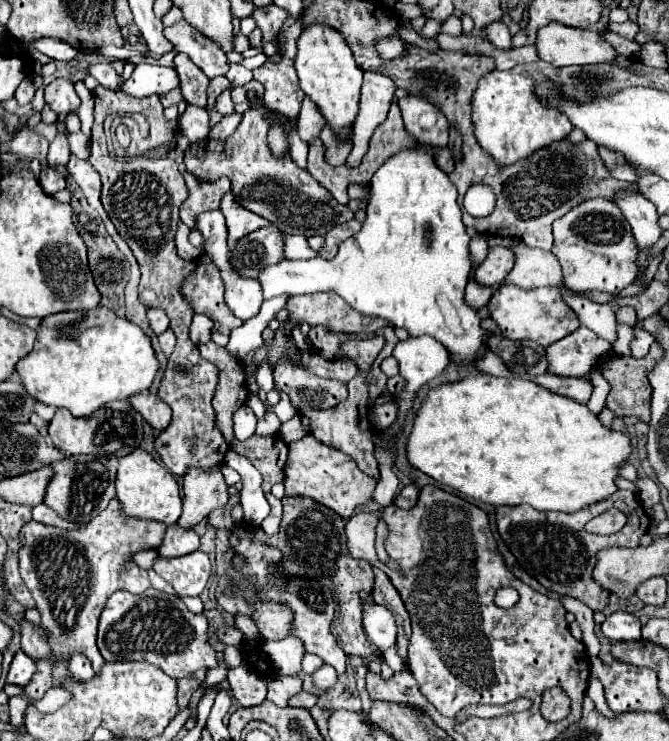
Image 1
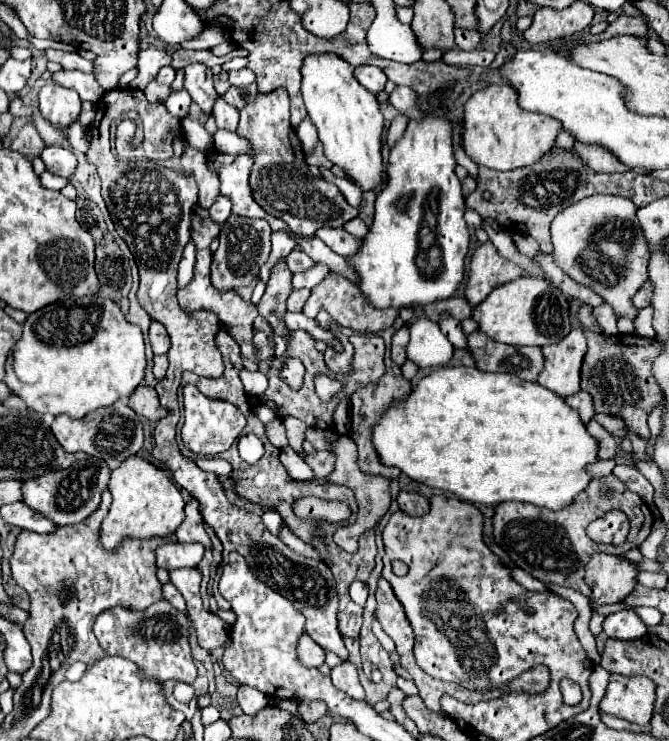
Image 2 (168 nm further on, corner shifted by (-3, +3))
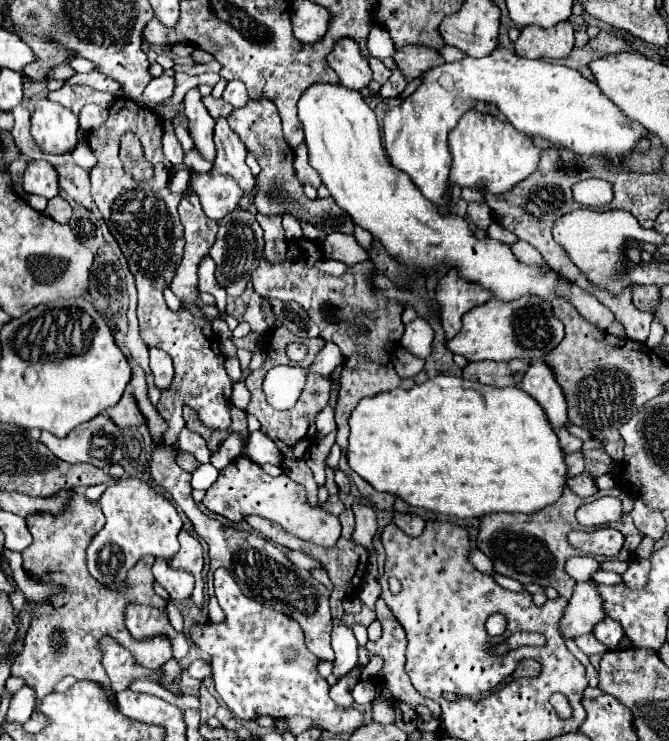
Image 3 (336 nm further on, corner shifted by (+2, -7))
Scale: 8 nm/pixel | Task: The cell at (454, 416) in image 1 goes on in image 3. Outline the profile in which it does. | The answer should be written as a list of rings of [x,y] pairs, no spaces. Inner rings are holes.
[[[442,374],[432,380],[426,380],[424,384],[414,386],[410,390],[396,388],[396,390],[382,392],[372,398],[362,398],[358,402],[358,406],[352,410],[348,424],[350,424],[350,438],[348,438],[350,468],[354,472],[358,472],[366,482],[370,482],[380,492],[392,492],[392,494],[400,496],[404,502],[424,508],[424,510],[432,510],[432,512],[440,512],[440,514],[456,516],[456,518],[482,518],[492,512],[530,514],[530,512],[538,512],[538,510],[554,504],[554,500],[558,500],[558,496],[562,496],[564,486],[566,486],[568,464],[566,464],[564,452],[558,444],[558,436],[556,436],[554,428],[550,428],[550,420],[546,420],[546,412],[542,412],[542,408],[538,408],[538,402],[532,396],[526,396],[526,392],[522,392],[520,388],[490,388],[490,386],[470,382],[470,380],[464,380],[458,376]]]

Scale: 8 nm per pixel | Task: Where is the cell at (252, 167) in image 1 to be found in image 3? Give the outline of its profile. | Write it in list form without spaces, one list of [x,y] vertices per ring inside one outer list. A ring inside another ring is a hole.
[[[250,100],[244,108],[238,108],[228,116],[228,124],[242,138],[246,148],[256,154],[258,164],[262,168],[260,174],[256,176],[256,190],[254,190],[254,206],[260,214],[264,216],[292,214],[298,222],[308,222],[312,226],[318,226],[326,234],[354,232],[354,222],[350,220],[350,216],[346,216],[346,212],[342,212],[342,208],[338,208],[334,200],[330,200],[330,196],[316,198],[316,200],[306,198],[304,186],[300,180],[296,180],[294,166],[292,166],[294,150],[286,144],[282,136],[278,108],[272,100]]]

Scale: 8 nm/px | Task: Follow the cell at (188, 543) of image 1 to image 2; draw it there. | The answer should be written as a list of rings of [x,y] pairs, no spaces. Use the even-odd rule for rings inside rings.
[[[163,544],[155,550],[157,554],[157,566],[171,572],[171,570],[177,570],[177,568],[195,568],[201,558],[203,558],[203,552],[205,548],[199,546],[199,544]]]

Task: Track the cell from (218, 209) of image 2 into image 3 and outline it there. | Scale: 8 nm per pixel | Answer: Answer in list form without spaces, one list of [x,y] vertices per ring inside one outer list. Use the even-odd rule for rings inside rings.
[[[192,172],[190,182],[202,202],[204,214],[212,220],[222,220],[226,214],[230,214],[242,196],[242,190],[238,188],[238,184],[226,176]]]

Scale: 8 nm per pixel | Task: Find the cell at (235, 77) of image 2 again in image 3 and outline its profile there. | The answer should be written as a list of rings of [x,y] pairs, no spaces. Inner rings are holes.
[[[240,80],[228,82],[222,98],[224,98],[226,102],[230,102],[234,108],[242,108],[242,106],[250,100],[250,98],[248,98],[248,92],[246,92],[246,86],[244,86]]]

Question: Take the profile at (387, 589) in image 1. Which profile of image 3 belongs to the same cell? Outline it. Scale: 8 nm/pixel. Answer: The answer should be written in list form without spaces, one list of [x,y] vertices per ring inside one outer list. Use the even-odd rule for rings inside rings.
[[[378,598],[378,602],[376,602],[376,618],[378,618],[380,624],[382,624],[382,636],[380,636],[376,642],[368,642],[366,648],[368,648],[368,652],[374,652],[374,654],[378,654],[378,656],[384,660],[384,668],[382,668],[382,672],[378,674],[378,678],[384,680],[384,682],[390,686],[390,692],[392,692],[394,698],[402,698],[404,702],[408,702],[408,704],[412,704],[412,706],[430,704],[430,712],[432,712],[436,718],[440,718],[440,716],[442,716],[440,706],[438,706],[436,702],[424,698],[424,696],[412,686],[412,682],[410,682],[410,678],[408,678],[408,674],[406,674],[406,670],[404,670],[404,664],[406,664],[406,644],[408,644],[406,632],[404,632],[404,628],[400,626],[400,622],[394,618],[394,614],[390,612],[390,608],[386,606],[386,602],[384,602],[382,598]]]

